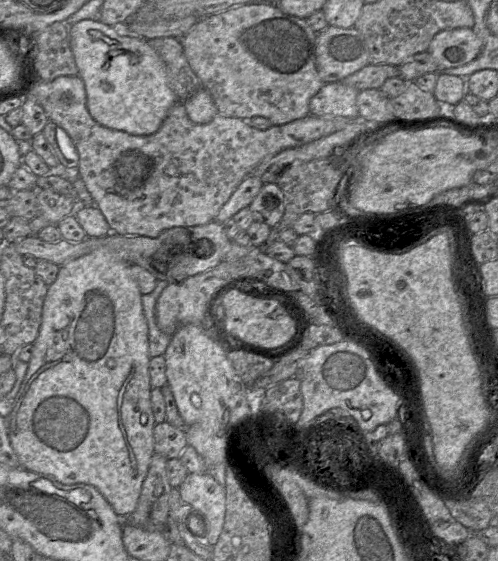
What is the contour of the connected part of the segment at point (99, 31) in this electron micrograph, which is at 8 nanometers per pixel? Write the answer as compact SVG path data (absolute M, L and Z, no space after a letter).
M85 19L69 27L70 46L78 76L85 84L86 106L100 125L146 136L155 133L178 101L167 82L162 58L147 40L99 19Z

